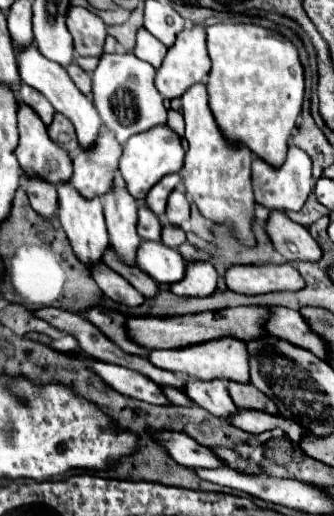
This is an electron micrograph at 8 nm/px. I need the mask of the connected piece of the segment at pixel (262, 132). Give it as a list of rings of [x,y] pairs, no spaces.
[[[218,23],[206,27],[206,47],[212,59],[212,71],[206,83],[208,103],[218,129],[222,129],[222,135],[232,145],[238,143],[242,147],[248,147],[268,165],[280,167],[286,161],[290,131],[296,125],[304,97],[304,69],[300,65],[296,47],[288,39],[264,27],[242,25],[242,23]]]

